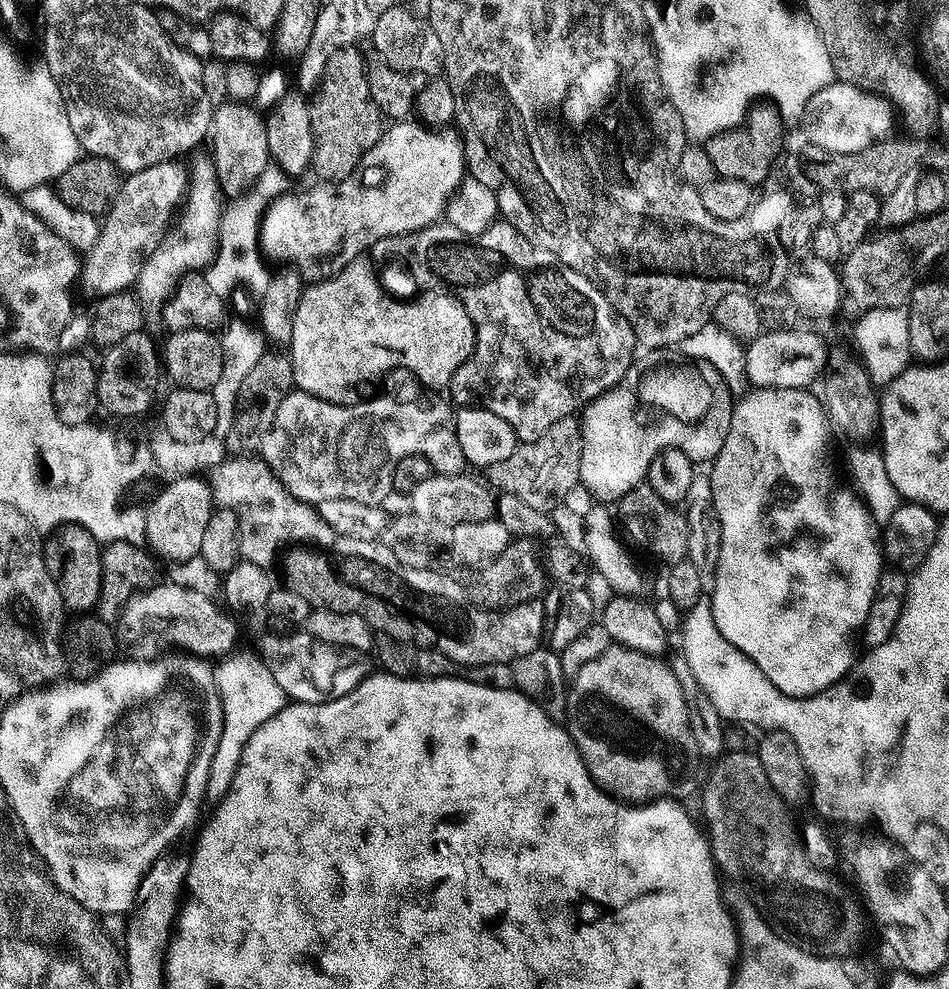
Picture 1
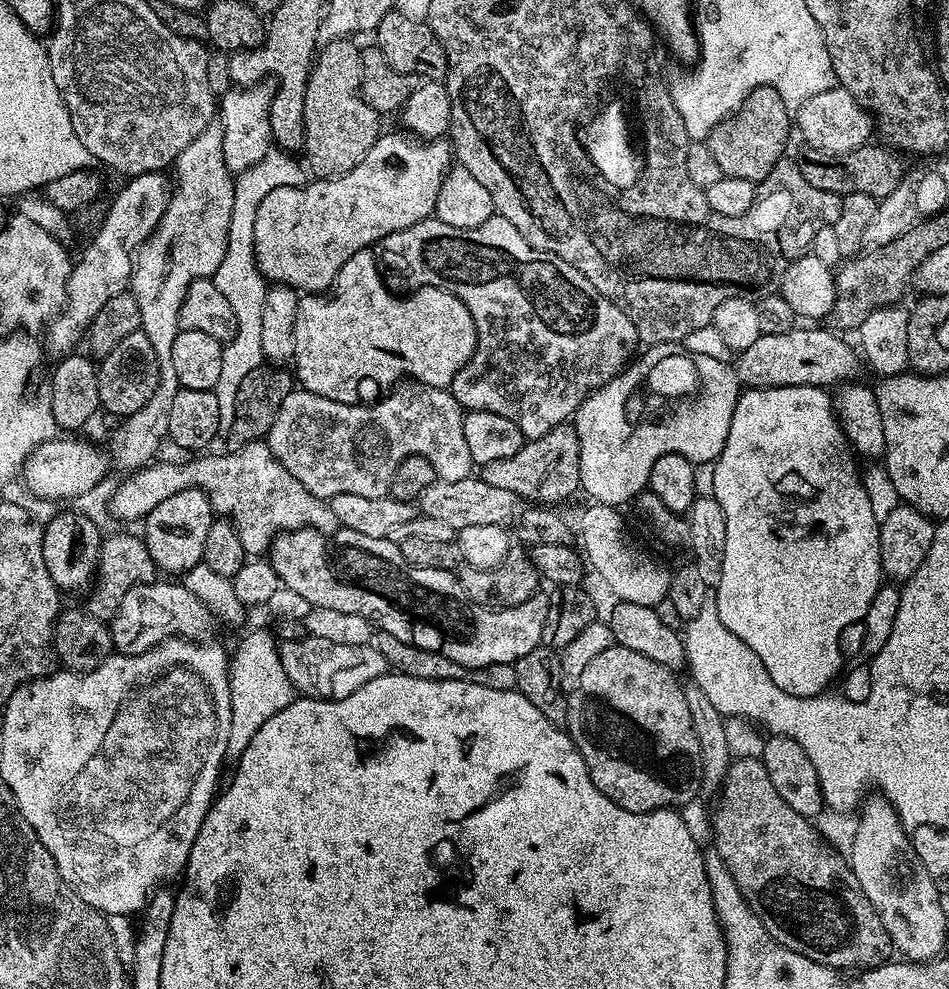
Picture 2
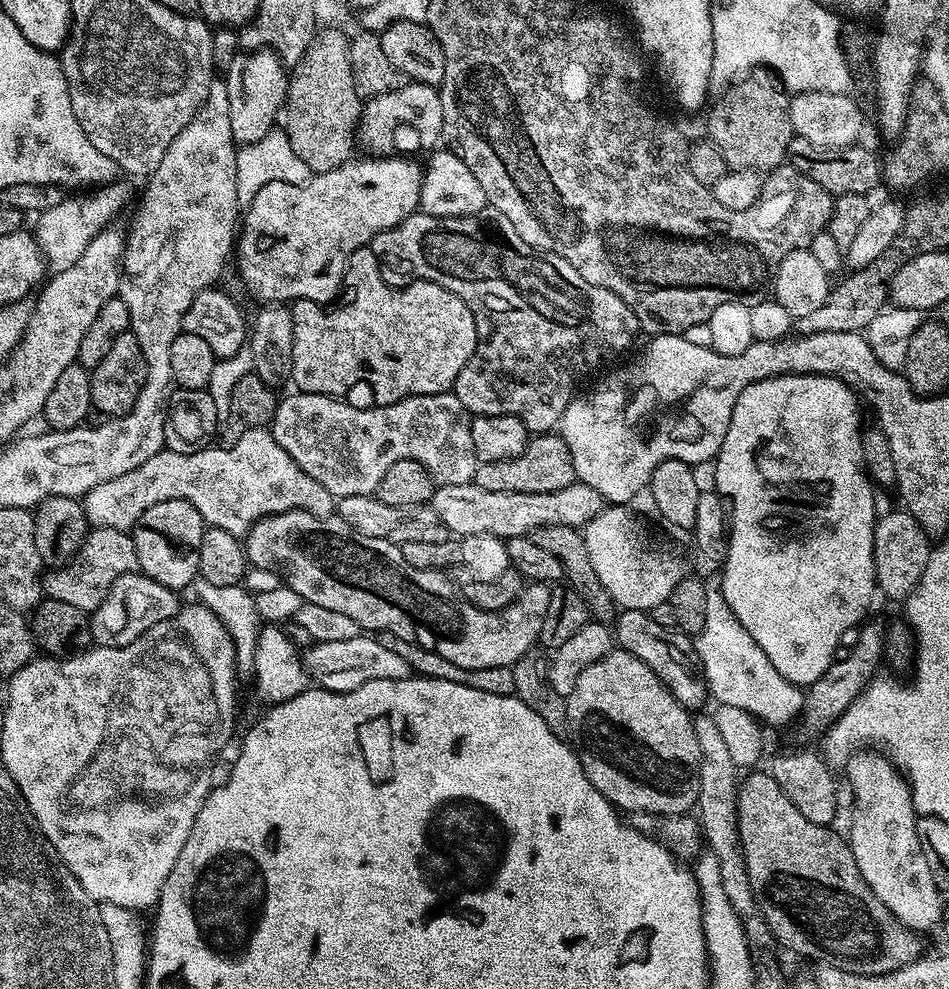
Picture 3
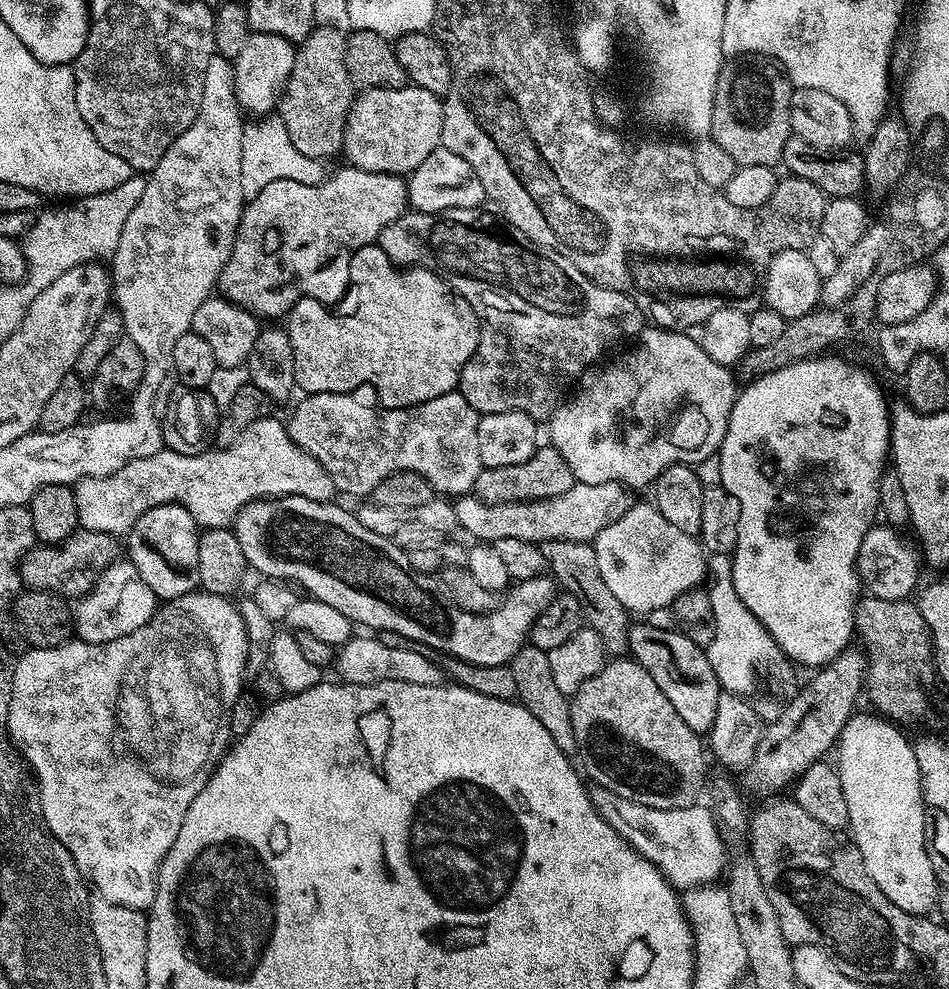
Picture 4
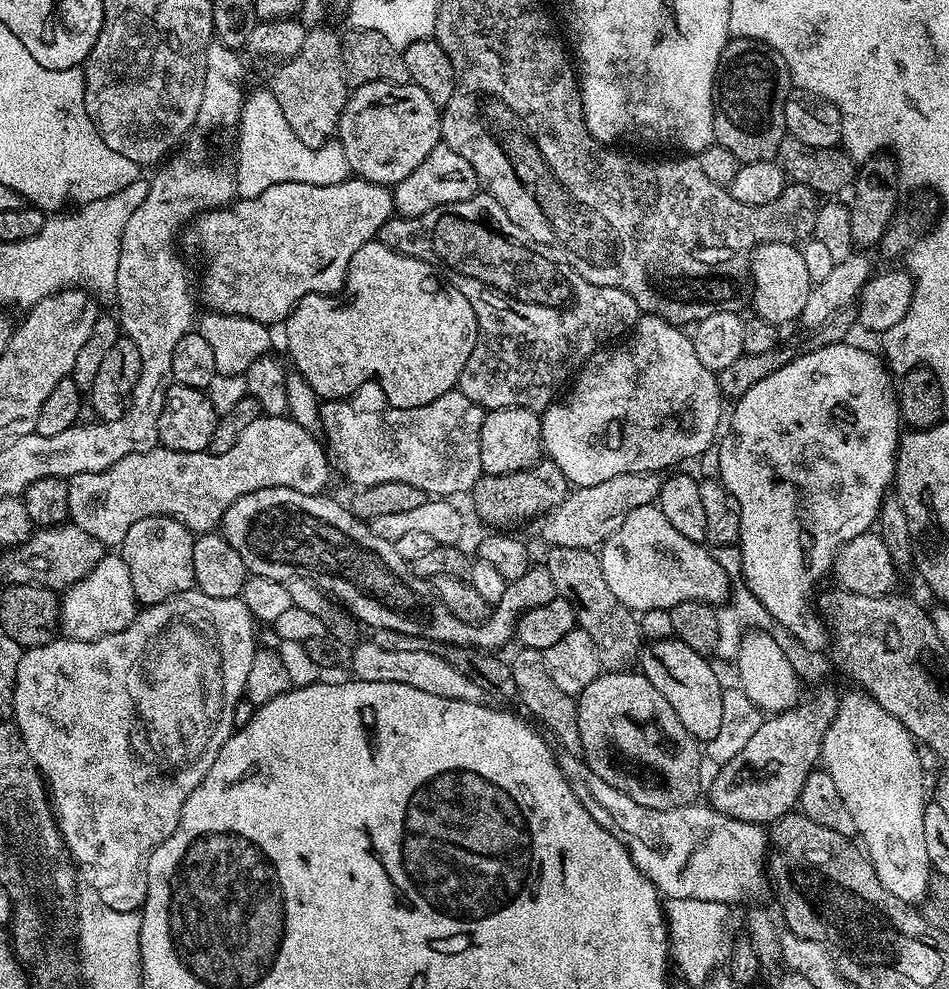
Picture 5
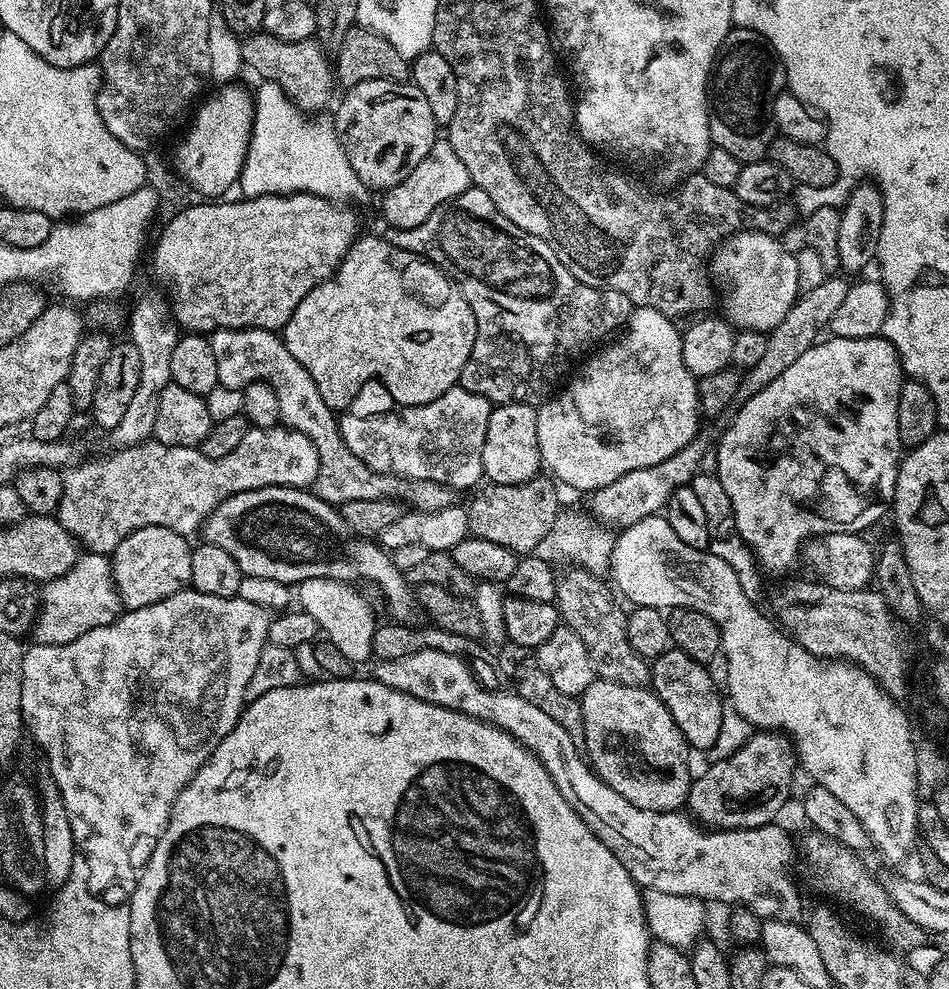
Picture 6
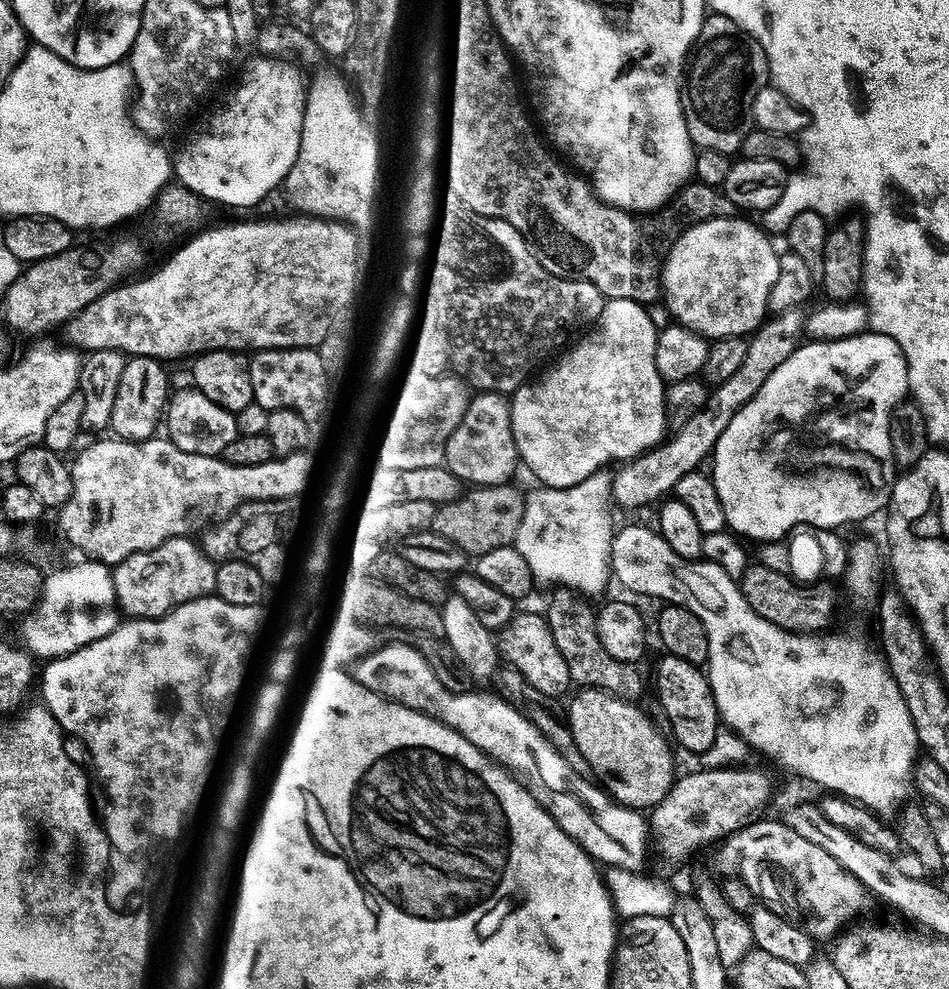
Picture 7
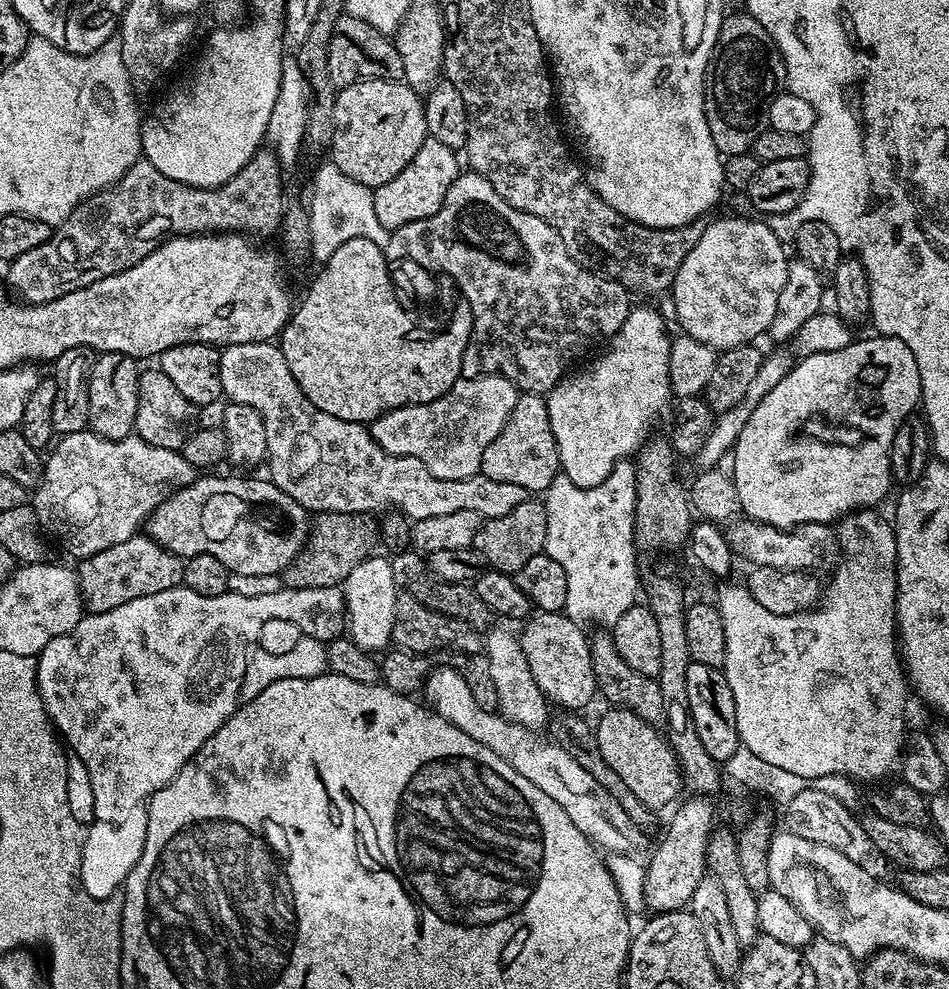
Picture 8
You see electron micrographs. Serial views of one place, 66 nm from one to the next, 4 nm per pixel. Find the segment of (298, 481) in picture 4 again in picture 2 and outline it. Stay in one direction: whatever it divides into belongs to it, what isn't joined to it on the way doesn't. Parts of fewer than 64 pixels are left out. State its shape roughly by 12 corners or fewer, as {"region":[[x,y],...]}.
{"region":[[264,442],[135,469],[112,492],[143,521],[198,488],[245,553],[289,528],[335,529]]}

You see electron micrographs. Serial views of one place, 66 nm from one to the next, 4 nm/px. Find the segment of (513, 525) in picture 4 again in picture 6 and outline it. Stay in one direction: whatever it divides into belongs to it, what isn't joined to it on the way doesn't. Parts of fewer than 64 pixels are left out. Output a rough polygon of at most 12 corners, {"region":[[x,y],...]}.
{"region":[[710,440],[591,493],[591,515],[623,530],[663,513],[700,475]]}

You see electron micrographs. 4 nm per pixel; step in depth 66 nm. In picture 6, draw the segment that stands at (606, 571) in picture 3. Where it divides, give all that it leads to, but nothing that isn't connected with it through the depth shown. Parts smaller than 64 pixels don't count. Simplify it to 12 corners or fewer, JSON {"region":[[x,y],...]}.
{"region":[[662,514],[615,537],[615,591],[715,624],[749,595],[730,562]]}

